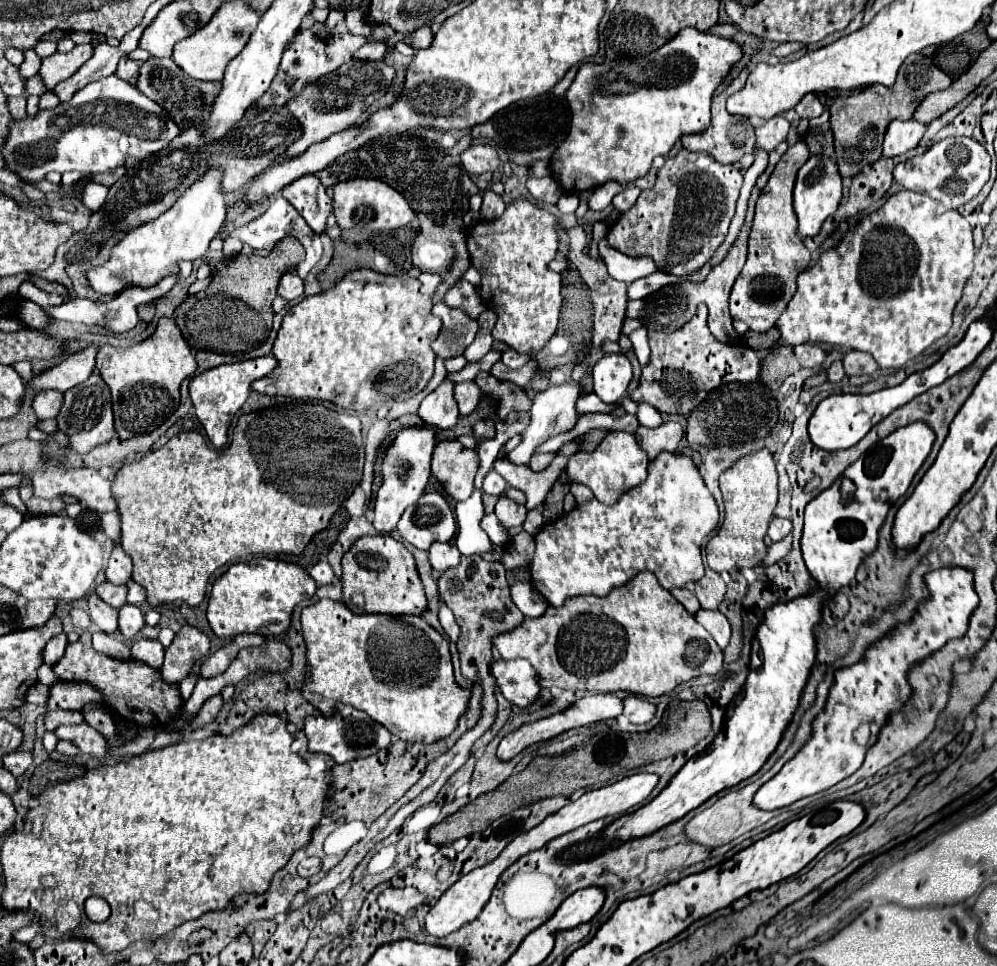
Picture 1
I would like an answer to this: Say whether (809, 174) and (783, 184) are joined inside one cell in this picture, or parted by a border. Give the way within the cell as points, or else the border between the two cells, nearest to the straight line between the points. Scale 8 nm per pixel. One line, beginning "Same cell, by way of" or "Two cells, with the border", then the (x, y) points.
Two cells, with the border (803, 240), (798, 235), (797, 217), (793, 208), (793, 192), (798, 171), (812, 155)

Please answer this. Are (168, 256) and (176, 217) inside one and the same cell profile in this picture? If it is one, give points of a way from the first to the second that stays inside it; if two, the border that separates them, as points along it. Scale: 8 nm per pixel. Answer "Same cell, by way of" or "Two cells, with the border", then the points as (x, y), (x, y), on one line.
Same cell, by way of (177, 237)

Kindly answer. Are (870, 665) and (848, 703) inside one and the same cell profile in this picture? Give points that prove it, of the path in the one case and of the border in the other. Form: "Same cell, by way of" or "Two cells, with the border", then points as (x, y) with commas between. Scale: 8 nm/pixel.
Same cell, by way of (868, 676), (854, 701)

